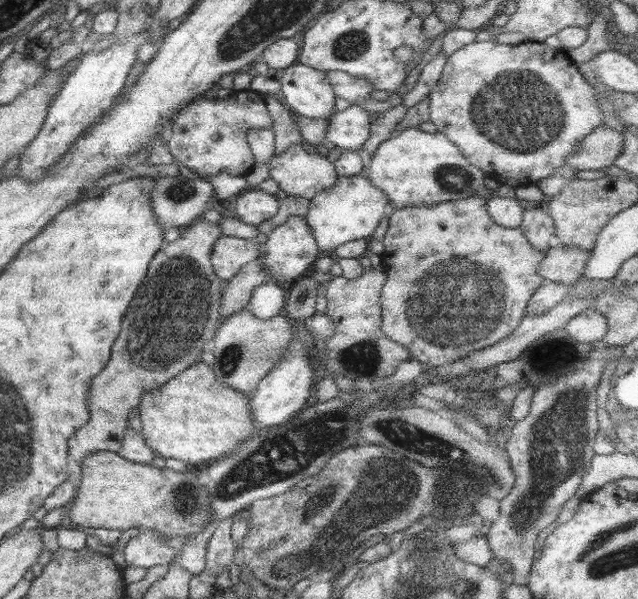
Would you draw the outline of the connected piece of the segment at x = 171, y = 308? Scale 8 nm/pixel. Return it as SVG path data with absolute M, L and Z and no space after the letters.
M201 218L195 224L182 228L176 240L171 243L164 241L159 251L153 256L147 277L143 279L145 313L143 313L143 285L141 285L123 317L121 331L112 347L113 351L111 351L108 364L95 377L95 381L91 381L88 399L89 421L68 439L68 455L71 455L77 463L81 464L86 457L93 455L96 451L117 454L125 430L128 426L131 427L129 415L140 406L142 395L161 387L190 365L201 361L199 356L210 347L218 330L218 319L221 317L223 280L217 277L211 261L214 243L221 235L220 223L207 222Z

